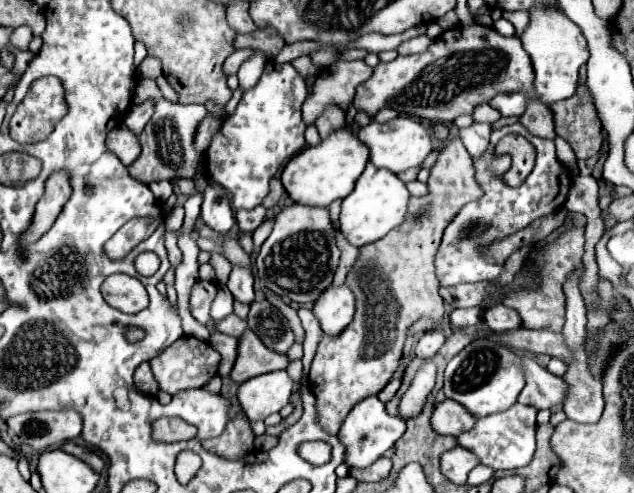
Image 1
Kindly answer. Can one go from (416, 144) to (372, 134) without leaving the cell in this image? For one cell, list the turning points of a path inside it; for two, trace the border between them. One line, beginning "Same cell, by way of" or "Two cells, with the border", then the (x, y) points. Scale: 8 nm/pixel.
Same cell, by way of (394, 143)

